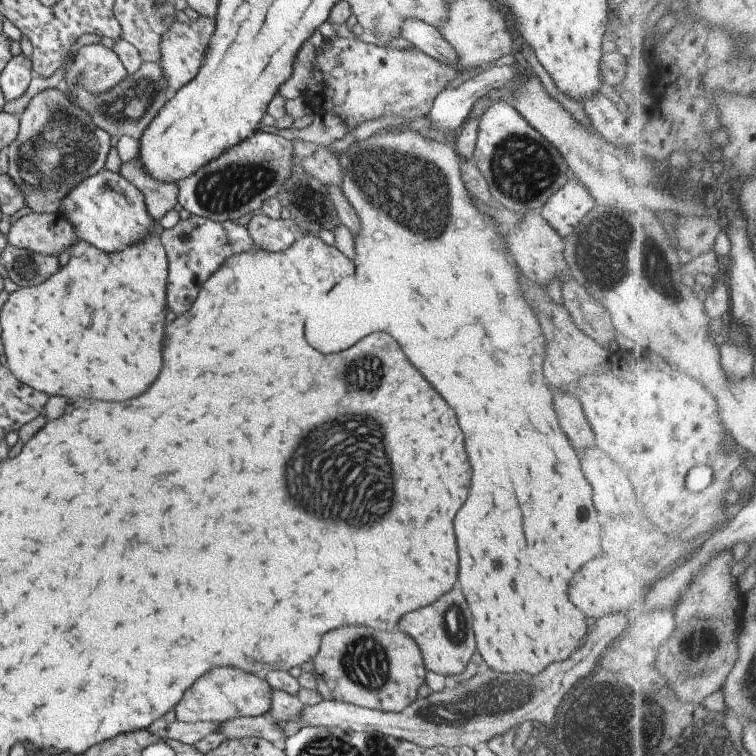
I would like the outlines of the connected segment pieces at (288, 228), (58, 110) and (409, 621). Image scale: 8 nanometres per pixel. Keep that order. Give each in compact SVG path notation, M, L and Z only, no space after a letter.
M261 212L252 217L247 231L258 248L270 253L284 252L301 234L292 218L273 219Z
M60 87L46 89L35 95L19 116L18 136L8 146L7 174L22 191L30 210L53 215L74 186L104 169L111 146L110 135L98 128L85 110L72 104Z
M460 588L450 590L438 602L422 610L418 609L405 614L400 619L400 630L412 637L420 647L426 670L442 674L448 679L464 672L470 658L476 652L476 642L474 642L474 632L472 632L472 614Z

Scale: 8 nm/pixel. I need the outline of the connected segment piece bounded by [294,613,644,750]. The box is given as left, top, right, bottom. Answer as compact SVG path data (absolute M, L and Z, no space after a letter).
M625 613L606 615L597 619L590 630L591 632L587 634L582 648L578 648L574 652L574 656L570 656L569 659L566 659L566 662L556 661L555 663L550 663L546 669L537 674L532 674L532 676L526 674L526 672L522 672L522 674L500 674L500 672L494 672L494 670L488 670L484 674L476 673L468 682L466 680L462 680L460 684L449 682L442 692L434 692L434 694L423 700L415 700L401 713L377 711L376 709L358 707L350 703L322 699L318 704L305 706L299 714L299 721L294 723L299 729L302 727L336 726L342 728L342 730L378 731L397 739L413 742L424 748L444 745L451 748L470 747L474 750L481 744L487 744L496 734L505 734L512 728L517 729L526 720L532 720L536 725L544 723L552 727L558 707L570 690L582 679L588 678L590 674L595 673L597 670L604 670L607 662L616 657L618 651L641 629L644 629L644 627L640 621Z

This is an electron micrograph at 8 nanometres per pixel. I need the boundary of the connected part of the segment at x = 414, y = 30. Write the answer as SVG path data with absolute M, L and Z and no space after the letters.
M406 19L403 21L401 32L402 37L429 57L451 67L459 64L457 52L442 36L438 28L418 19Z

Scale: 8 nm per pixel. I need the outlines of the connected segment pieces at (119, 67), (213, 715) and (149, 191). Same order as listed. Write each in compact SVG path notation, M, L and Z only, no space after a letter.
M100 43L87 45L80 49L79 54L76 56L76 60L70 64L71 51L72 48L68 50L69 56L65 63L67 66L70 66L70 68L68 68L62 82L62 84L66 84L68 91L72 91L74 87L82 87L87 88L91 93L101 93L109 91L113 86L121 83L122 80L126 78L128 73L126 67L111 48L106 48Z
M214 668L186 690L175 706L176 718L183 723L210 721L224 723L242 717L257 717L269 712L272 688L254 673L233 668Z
M138 157L127 163L122 163L118 173L142 191L148 212L156 222L164 218L174 208L179 195L178 185L163 183L150 176L142 168Z

